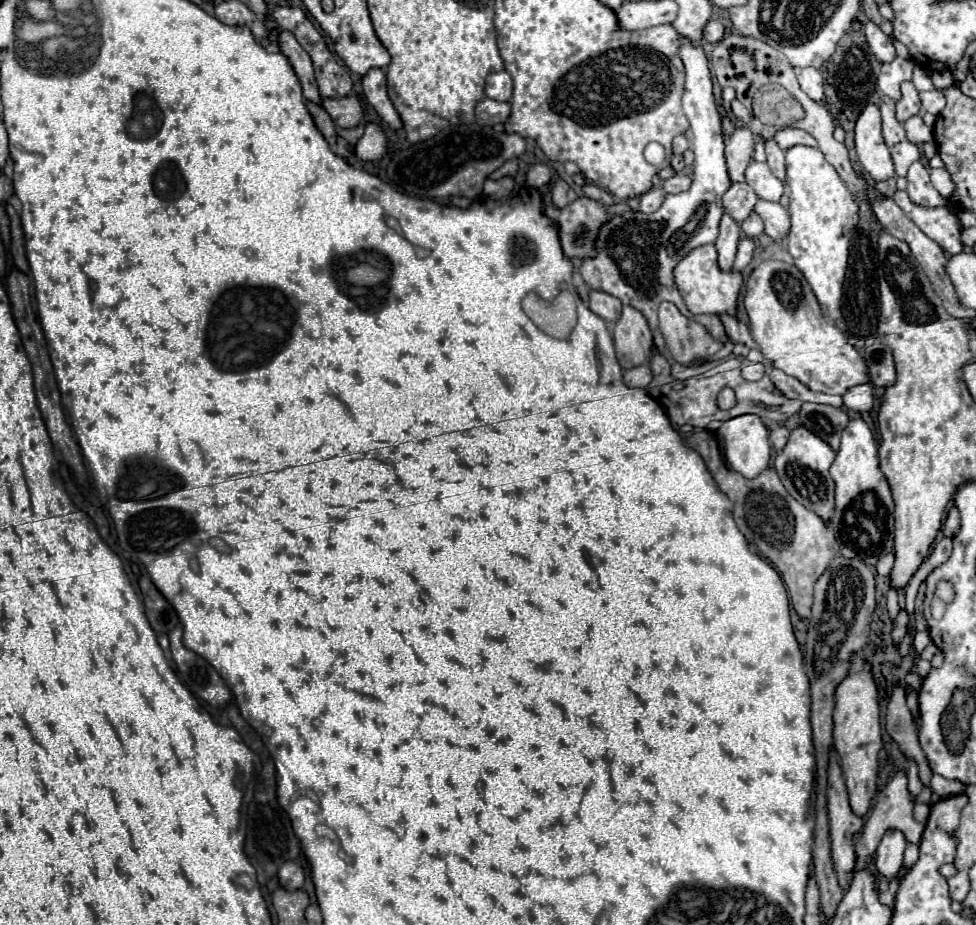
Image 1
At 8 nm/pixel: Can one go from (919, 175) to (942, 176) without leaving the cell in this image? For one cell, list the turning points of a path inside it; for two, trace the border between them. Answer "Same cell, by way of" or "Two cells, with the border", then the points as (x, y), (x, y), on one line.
Two cells, with the border (930, 169), (930, 179), (932, 185), (940, 192), (941, 198), (944, 198), (947, 203)

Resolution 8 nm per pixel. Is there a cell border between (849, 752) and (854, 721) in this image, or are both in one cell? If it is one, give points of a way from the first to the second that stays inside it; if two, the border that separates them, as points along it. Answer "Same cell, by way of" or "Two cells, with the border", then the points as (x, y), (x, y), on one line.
Same cell, by way of (851, 737)

